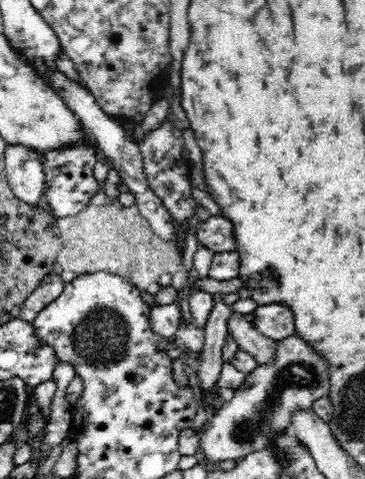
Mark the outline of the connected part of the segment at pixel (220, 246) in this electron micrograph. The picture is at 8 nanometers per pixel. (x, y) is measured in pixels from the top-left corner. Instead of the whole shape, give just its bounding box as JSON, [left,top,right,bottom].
[196,214,235,253]

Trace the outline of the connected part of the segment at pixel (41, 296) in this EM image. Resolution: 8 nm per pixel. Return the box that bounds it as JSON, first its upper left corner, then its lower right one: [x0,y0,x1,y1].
[19,272,65,323]

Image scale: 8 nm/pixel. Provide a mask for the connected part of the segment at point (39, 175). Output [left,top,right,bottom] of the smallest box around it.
[5,145,45,206]

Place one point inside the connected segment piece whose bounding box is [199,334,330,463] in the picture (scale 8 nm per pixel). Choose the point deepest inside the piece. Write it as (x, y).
(260, 408)

